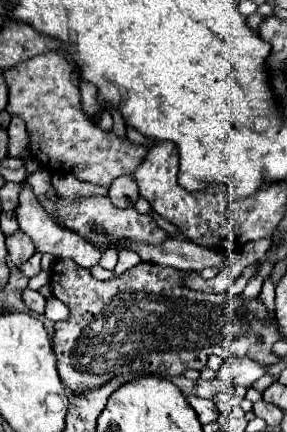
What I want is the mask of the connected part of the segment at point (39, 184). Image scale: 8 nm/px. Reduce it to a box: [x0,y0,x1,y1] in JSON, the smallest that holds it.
[29,170,51,200]

